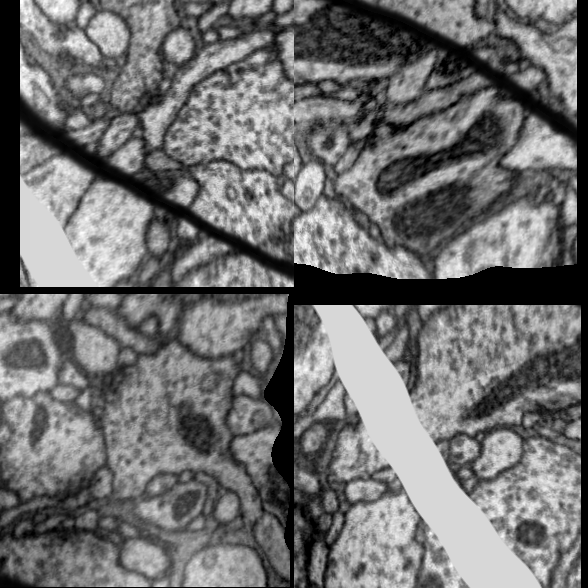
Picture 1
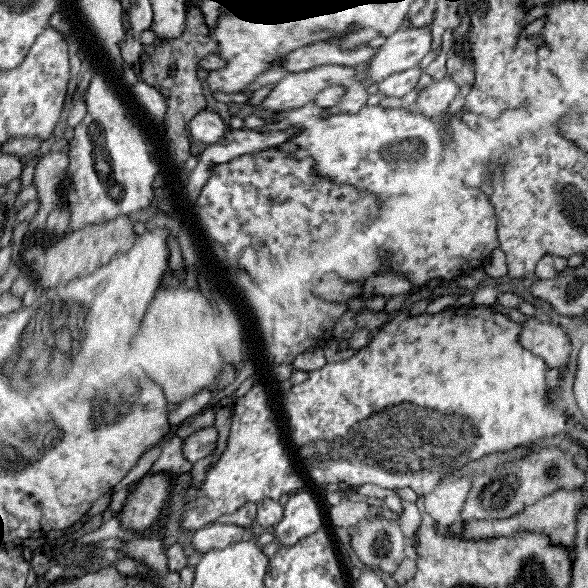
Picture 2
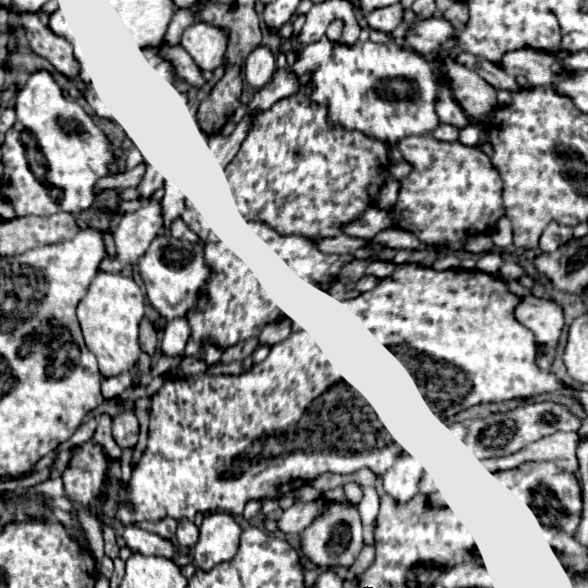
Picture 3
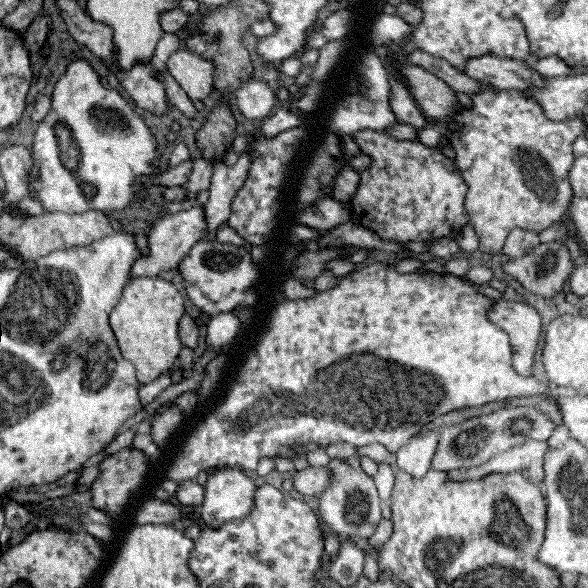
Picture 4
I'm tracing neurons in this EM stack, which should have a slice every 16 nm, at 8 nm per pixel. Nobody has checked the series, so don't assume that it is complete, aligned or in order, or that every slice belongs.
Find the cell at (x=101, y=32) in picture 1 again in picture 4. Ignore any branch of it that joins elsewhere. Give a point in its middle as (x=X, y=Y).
(x=194, y=74)

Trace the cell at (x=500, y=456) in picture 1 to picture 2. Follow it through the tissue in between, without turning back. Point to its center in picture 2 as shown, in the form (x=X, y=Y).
(x=304, y=514)

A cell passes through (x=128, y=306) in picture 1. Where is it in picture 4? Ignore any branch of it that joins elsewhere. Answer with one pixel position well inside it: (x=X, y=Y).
(x=504, y=74)

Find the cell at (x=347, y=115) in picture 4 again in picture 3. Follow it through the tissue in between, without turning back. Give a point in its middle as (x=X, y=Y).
(x=378, y=87)

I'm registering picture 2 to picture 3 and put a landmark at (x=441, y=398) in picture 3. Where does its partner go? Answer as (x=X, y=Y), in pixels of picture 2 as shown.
(x=447, y=453)

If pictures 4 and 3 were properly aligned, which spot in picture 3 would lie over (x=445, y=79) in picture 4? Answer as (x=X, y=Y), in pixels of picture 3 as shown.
(x=486, y=77)

